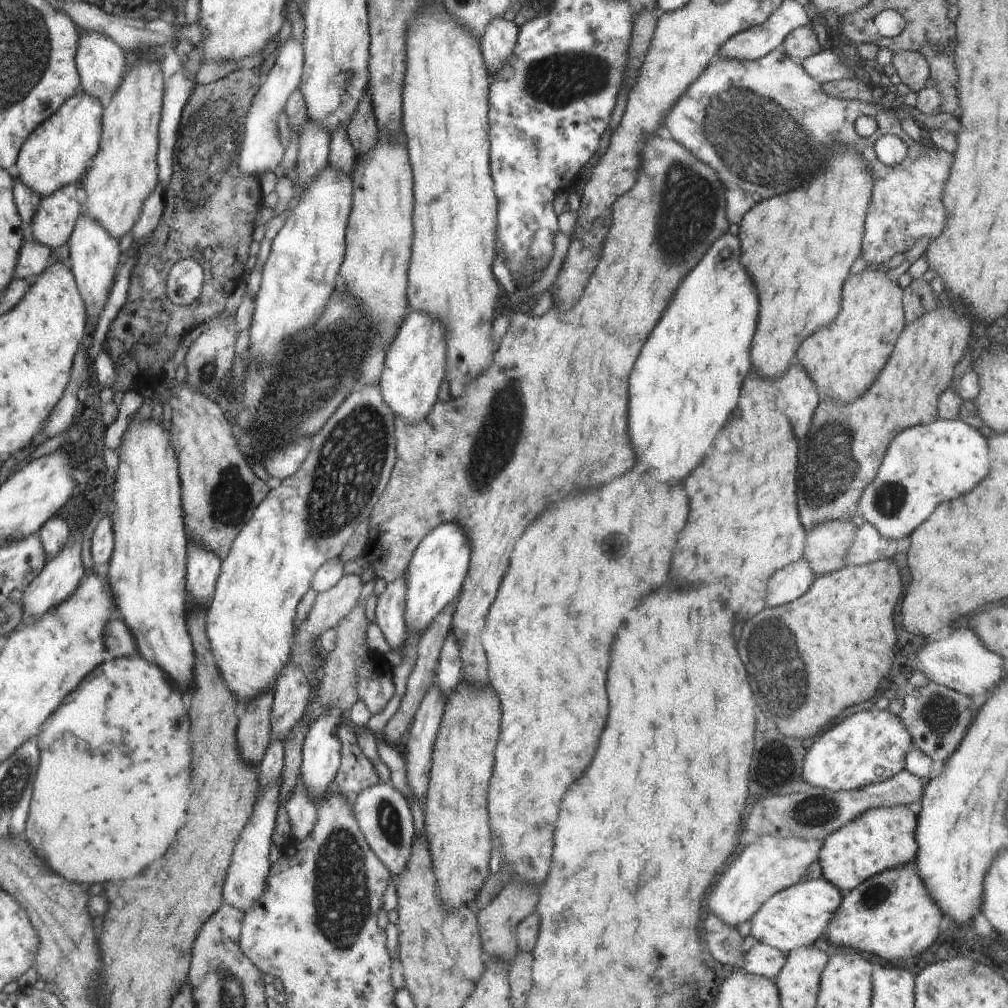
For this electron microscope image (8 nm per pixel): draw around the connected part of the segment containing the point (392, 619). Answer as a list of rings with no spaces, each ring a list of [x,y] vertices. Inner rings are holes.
[[[407,572],[390,584],[377,598],[376,624],[380,627],[391,650],[403,649],[404,654],[408,630],[404,620],[405,576]]]

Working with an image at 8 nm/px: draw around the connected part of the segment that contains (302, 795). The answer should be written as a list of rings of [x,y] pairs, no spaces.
[[[299,784],[285,802],[285,809],[289,816],[293,839],[303,841],[312,834],[317,821],[317,805],[312,801],[305,787]]]

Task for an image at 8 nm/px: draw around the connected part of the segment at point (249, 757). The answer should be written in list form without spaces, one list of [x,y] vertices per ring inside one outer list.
[[[273,691],[238,707],[238,748],[249,765],[259,765],[271,742]]]

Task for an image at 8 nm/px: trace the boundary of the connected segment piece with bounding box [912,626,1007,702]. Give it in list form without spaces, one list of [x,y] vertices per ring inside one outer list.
[[[970,626],[954,629],[948,638],[938,639],[936,636],[934,640],[936,642],[930,642],[928,646],[924,644],[924,648],[916,654],[917,656],[912,662],[914,670],[924,672],[930,681],[982,702],[986,692],[993,686],[998,686],[1006,676],[1007,664],[1004,659],[990,650]]]

